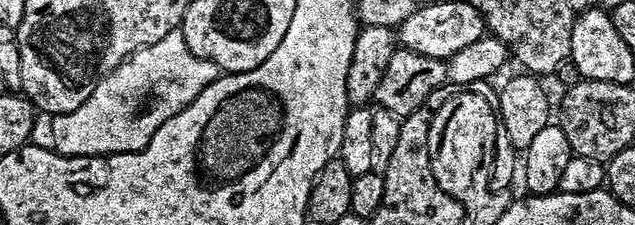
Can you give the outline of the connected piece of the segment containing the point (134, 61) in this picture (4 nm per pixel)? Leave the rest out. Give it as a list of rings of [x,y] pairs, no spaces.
[[[174,29],[162,36],[162,40],[128,55],[122,65],[109,72],[94,92],[74,108],[74,112],[55,115],[54,149],[66,156],[143,150],[170,116],[182,112],[182,108],[189,106],[221,74],[218,64],[194,56],[194,52],[186,48],[183,33]]]

